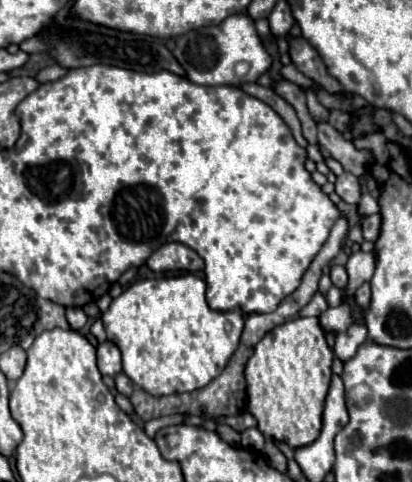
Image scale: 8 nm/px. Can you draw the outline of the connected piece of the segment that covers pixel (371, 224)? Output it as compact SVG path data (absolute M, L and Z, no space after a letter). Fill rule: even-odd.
M369 215L365 221L363 221L363 237L367 241L377 241L379 237L379 231L381 231L381 215Z

